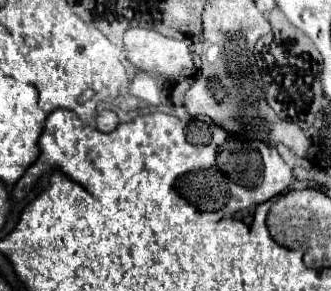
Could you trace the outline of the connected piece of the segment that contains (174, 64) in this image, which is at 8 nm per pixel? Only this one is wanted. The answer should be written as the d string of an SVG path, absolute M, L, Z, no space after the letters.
M150 27L127 29L124 45L128 61L146 73L180 75L190 73L194 67L192 53L184 41L168 39Z

